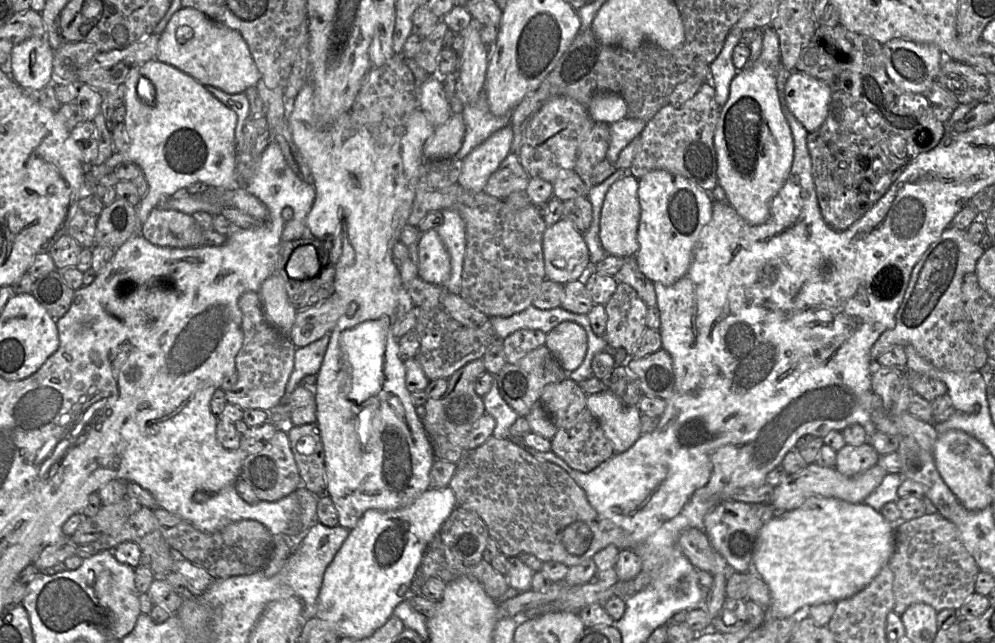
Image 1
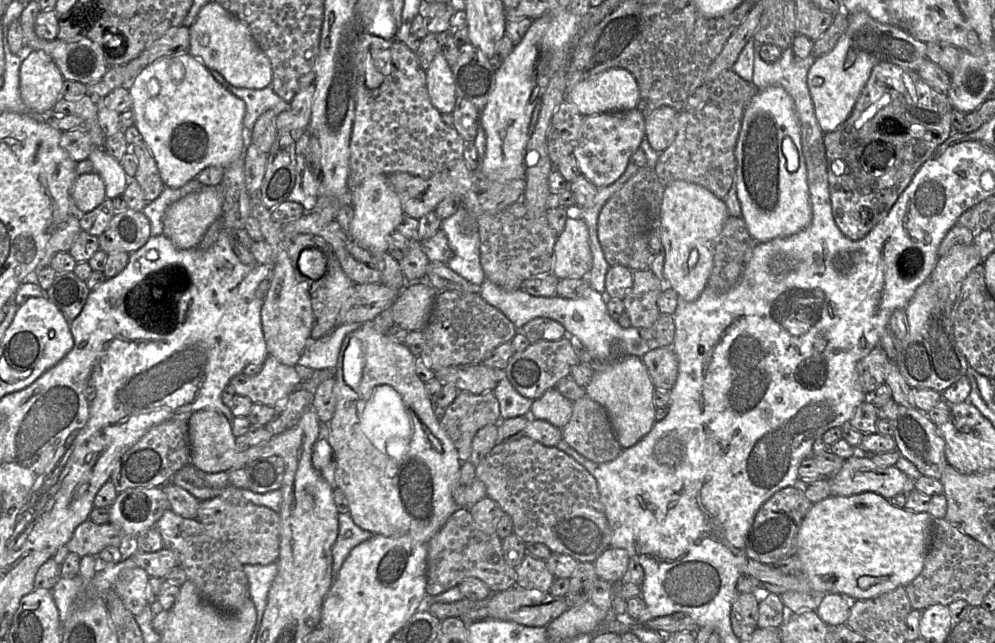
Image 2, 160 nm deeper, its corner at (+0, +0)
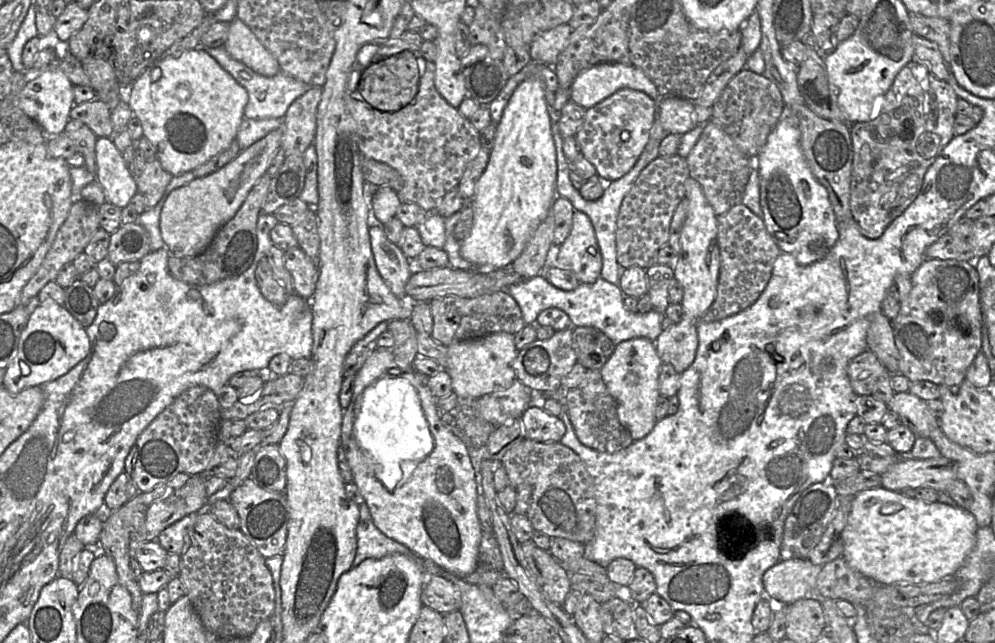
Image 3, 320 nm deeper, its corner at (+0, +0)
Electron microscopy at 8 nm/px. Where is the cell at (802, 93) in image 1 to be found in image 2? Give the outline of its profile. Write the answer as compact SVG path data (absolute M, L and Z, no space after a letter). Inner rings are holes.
M864 11L849 16L849 26L836 46L817 58L807 75L817 122L824 133L836 130L849 117L876 65L887 62L918 72L927 58L927 44L906 31L881 23Z

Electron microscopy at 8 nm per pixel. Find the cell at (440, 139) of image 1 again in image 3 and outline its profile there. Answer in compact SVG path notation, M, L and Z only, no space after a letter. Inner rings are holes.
M527 79L515 89L500 121L496 125L493 148L473 197L468 201L473 211L473 224L460 247L461 256L477 269L511 268L521 255L539 224L547 217L556 198L557 157L543 83Z

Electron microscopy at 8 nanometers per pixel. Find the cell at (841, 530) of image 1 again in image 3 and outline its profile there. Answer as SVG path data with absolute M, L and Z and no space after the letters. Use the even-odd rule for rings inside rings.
M873 488L857 493L852 501L851 510L847 523L842 532L843 541L842 558L850 567L859 571L871 581L883 585L922 585L933 583L945 578L951 577L965 562L966 557L976 545L976 533L979 529L975 517L967 510L961 507L952 507L940 502L927 503L918 499L908 498L900 491L892 491L885 488Z

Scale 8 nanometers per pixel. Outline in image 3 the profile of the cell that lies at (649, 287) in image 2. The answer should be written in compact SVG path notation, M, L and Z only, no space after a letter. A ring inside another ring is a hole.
M656 264L646 269L648 290L646 295L652 304L652 309L664 313L669 306L669 287L674 280L673 267L667 264Z

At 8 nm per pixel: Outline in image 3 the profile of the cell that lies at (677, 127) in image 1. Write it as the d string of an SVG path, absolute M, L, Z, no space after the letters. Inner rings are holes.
M709 121L703 125L702 132L687 155L686 161L690 178L695 179L701 185L716 216L740 203L752 170L752 159L741 152L717 124Z

